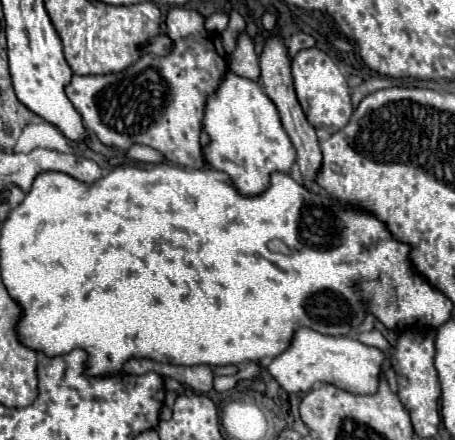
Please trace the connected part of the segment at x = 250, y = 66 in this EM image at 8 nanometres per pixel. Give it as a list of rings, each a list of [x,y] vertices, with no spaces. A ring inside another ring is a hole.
[[[240,34],[236,50],[230,54],[230,70],[242,78],[258,80],[260,78],[260,66],[258,56],[254,52],[254,44],[248,38],[248,34]]]

